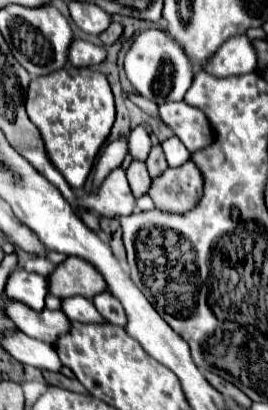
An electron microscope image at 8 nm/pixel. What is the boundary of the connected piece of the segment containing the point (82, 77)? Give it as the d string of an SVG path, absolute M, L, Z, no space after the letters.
M66 65L50 75L30 81L26 111L30 121L42 133L50 161L72 189L80 189L114 125L114 95L108 79L98 71Z

